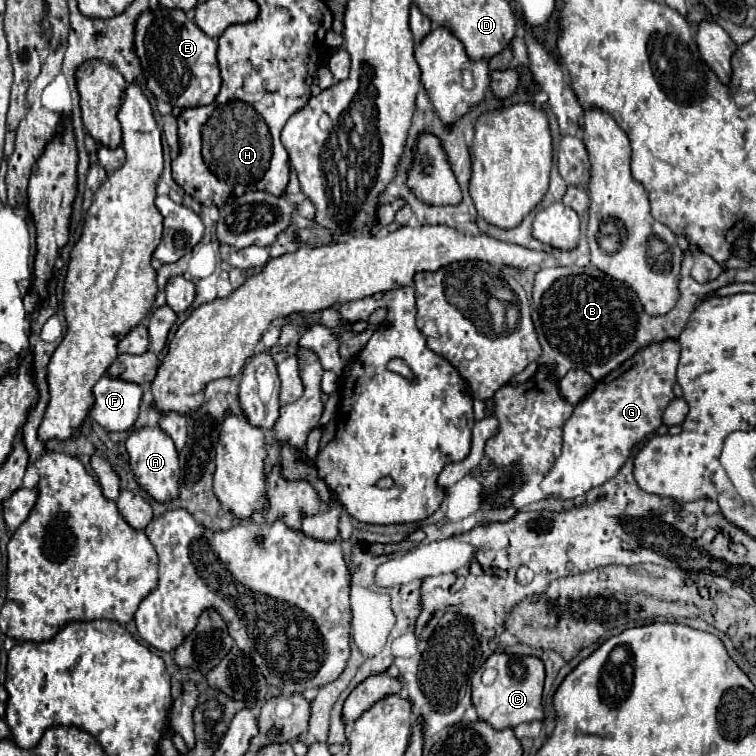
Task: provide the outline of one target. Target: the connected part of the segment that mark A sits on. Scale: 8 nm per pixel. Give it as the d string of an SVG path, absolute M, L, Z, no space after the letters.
M158 427L134 429L126 439L126 449L130 455L130 467L140 487L144 487L156 501L170 501L178 495L178 451L172 439L168 439L168 433L164 433Z

